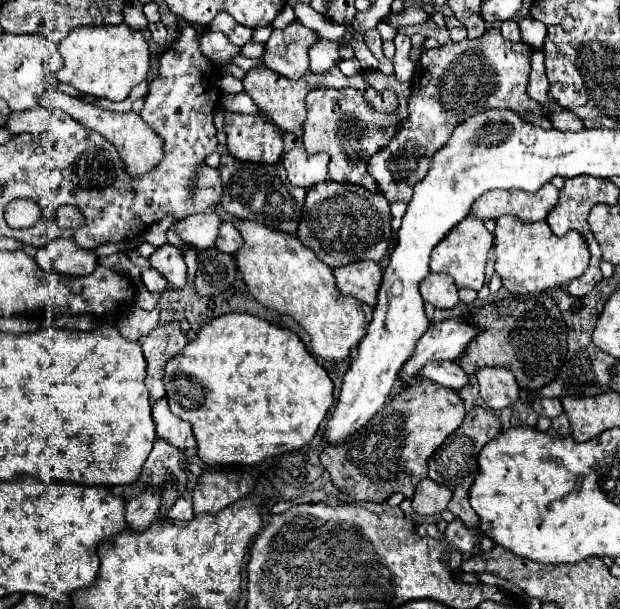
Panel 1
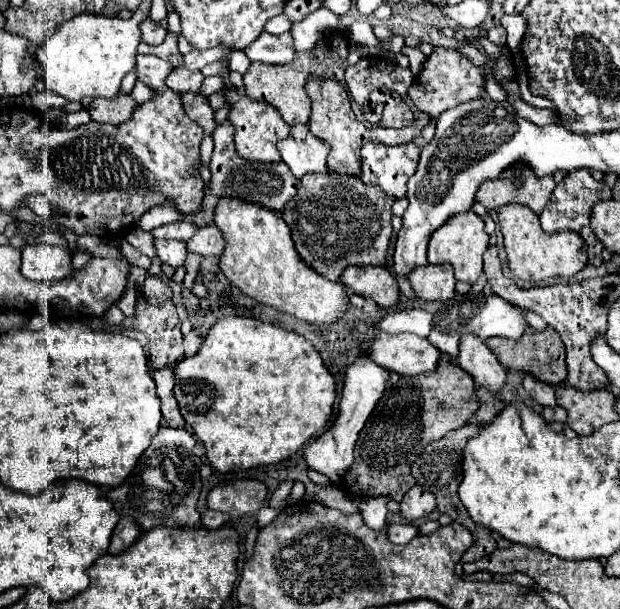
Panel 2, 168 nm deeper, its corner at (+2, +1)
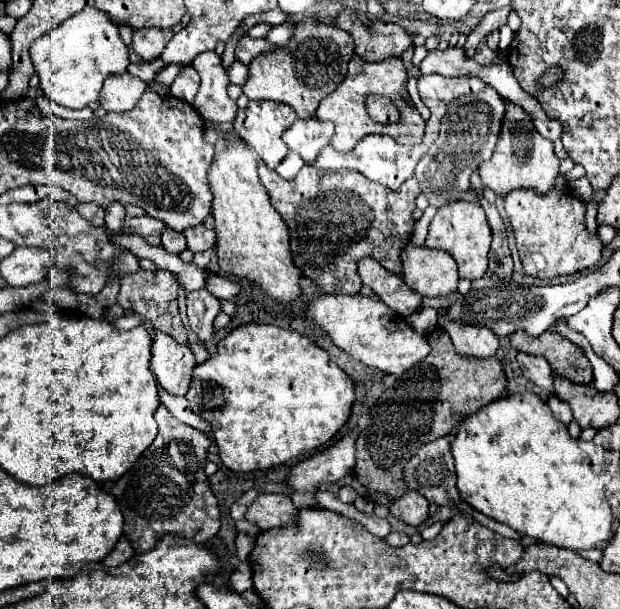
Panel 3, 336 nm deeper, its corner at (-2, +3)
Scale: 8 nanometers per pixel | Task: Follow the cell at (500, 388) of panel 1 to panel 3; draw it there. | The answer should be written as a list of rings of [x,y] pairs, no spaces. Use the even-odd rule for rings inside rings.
[[[446,311],[438,315],[438,323],[448,331],[454,349],[466,357],[492,357],[498,349],[498,337],[482,325],[468,325],[448,319]]]

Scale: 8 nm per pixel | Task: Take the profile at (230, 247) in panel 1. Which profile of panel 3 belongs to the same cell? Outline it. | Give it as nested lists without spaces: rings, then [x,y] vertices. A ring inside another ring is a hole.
[[[198,225],[198,227],[192,227],[192,229],[186,229],[182,231],[184,237],[186,237],[186,245],[192,253],[198,253],[198,251],[206,251],[206,249],[212,249],[216,245],[216,235],[212,229],[206,229],[204,225]]]

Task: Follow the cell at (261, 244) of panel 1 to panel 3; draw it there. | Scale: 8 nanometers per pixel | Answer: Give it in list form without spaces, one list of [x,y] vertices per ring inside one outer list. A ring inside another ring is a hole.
[[[244,143],[226,145],[224,151],[212,157],[212,165],[206,173],[212,193],[212,217],[216,221],[218,265],[228,277],[250,279],[278,301],[294,301],[302,293],[298,285],[302,273],[294,267],[290,257],[288,227],[270,205],[268,193],[260,183],[256,159],[258,155]]]

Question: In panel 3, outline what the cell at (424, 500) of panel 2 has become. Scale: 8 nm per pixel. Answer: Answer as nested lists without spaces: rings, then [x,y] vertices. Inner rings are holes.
[[[406,491],[400,499],[396,499],[392,505],[390,505],[390,513],[394,517],[398,517],[400,521],[412,525],[412,527],[418,527],[426,521],[428,517],[428,501],[416,493],[416,491]]]

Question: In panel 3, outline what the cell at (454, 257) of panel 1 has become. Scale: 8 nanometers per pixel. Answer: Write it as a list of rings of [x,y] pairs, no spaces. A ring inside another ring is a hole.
[[[452,201],[450,205],[440,207],[434,219],[430,221],[426,247],[436,247],[450,253],[454,261],[458,263],[460,277],[474,281],[474,279],[480,279],[488,269],[490,241],[492,241],[492,233],[490,233],[490,225],[488,225],[484,209],[478,203]]]

